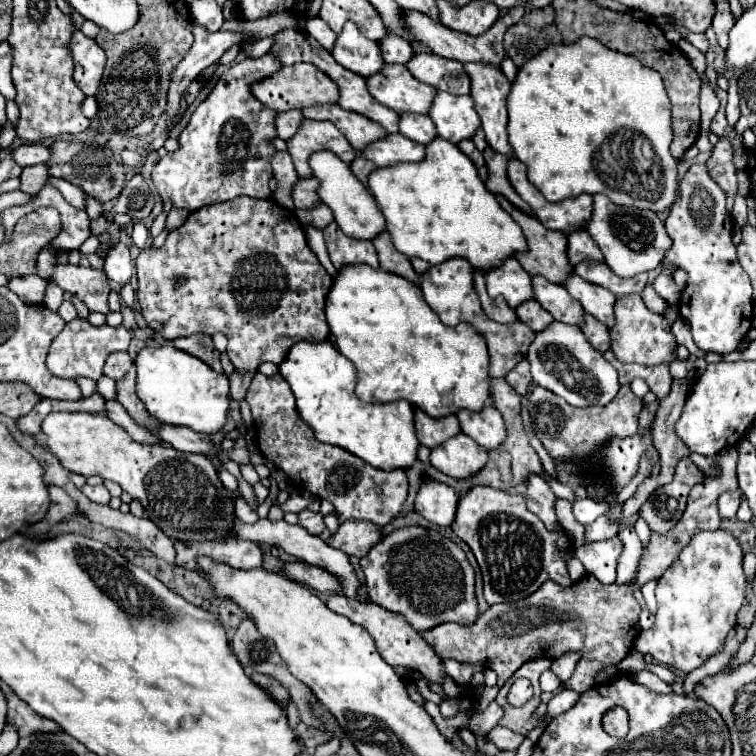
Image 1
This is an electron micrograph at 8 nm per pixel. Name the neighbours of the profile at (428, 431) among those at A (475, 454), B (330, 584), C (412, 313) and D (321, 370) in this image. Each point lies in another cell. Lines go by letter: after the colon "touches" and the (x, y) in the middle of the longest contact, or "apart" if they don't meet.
A: touches (447, 441)
B: apart
C: touches (433, 417)
D: touches (415, 427)

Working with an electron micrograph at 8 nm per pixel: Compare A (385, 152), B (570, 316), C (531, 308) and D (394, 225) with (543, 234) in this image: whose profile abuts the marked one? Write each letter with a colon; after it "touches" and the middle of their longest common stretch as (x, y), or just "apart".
A: apart
B: touches (547, 279)
C: apart
D: touches (517, 224)

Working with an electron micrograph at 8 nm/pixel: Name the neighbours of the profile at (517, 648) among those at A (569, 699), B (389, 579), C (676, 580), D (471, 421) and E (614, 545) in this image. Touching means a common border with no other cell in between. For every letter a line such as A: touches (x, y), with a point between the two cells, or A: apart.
A: touches (572, 690)
B: touches (453, 622)
C: touches (635, 640)
D: apart
E: touches (599, 580)

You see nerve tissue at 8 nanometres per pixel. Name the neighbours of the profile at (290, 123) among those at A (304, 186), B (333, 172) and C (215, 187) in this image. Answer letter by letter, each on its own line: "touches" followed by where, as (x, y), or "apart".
A: apart
B: apart
C: touches (276, 125)

